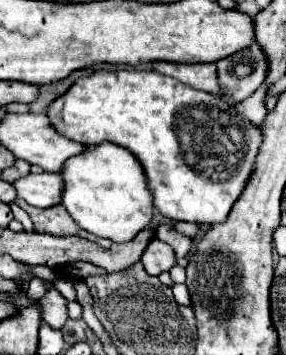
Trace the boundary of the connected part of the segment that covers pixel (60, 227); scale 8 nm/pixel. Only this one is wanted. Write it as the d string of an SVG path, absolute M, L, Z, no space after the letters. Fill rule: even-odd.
M16 199L16 205L20 205L32 219L34 223L34 229L38 233L50 233L50 235L78 235L78 237L84 237L84 239L90 239L94 241L96 245L102 245L102 247L110 247L112 241L110 239L92 239L96 235L84 231L70 215L68 211L64 211L62 205L54 205L54 207L48 207L48 209L36 209L28 203L24 203L22 199Z

